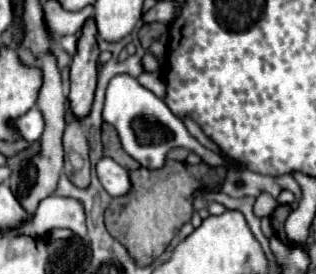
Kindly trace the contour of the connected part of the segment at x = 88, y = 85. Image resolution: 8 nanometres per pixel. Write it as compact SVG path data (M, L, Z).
M89 18L77 40L77 50L71 58L71 92L69 92L69 110L77 118L85 118L93 104L93 92L97 84L97 28L95 20Z

